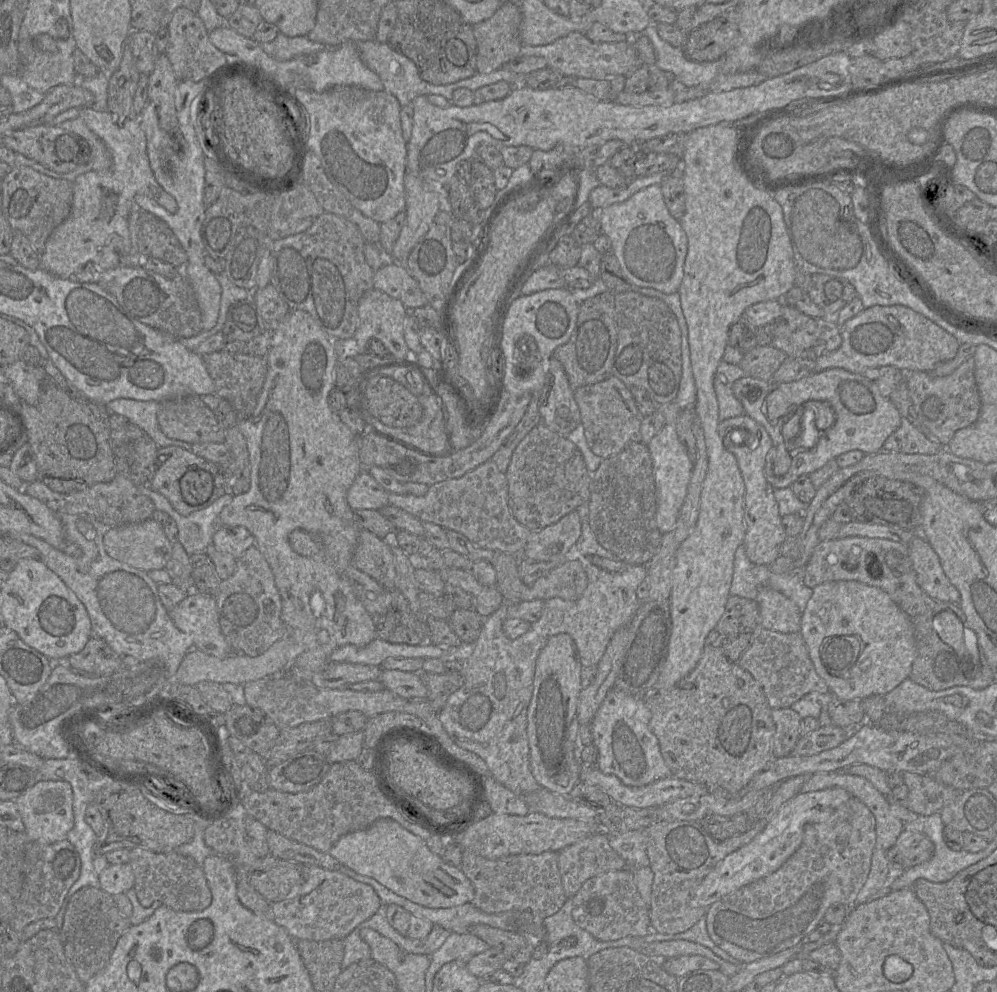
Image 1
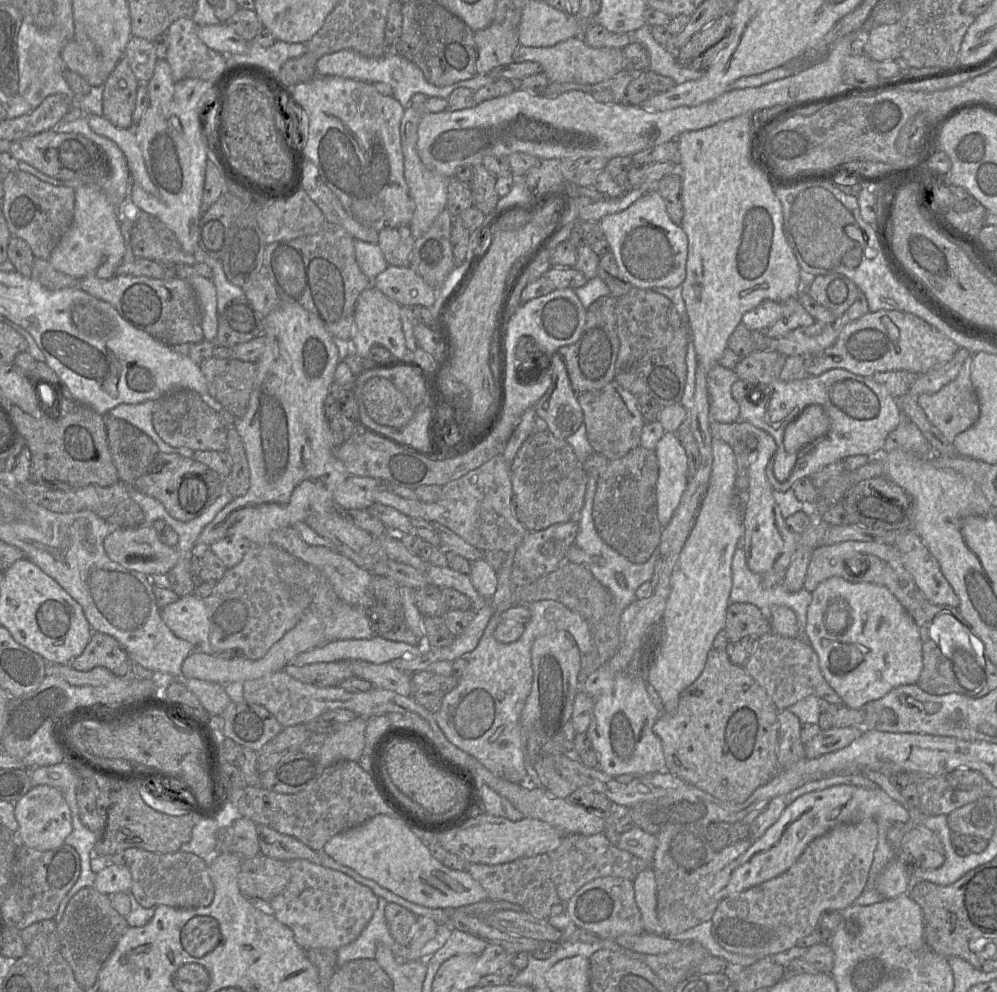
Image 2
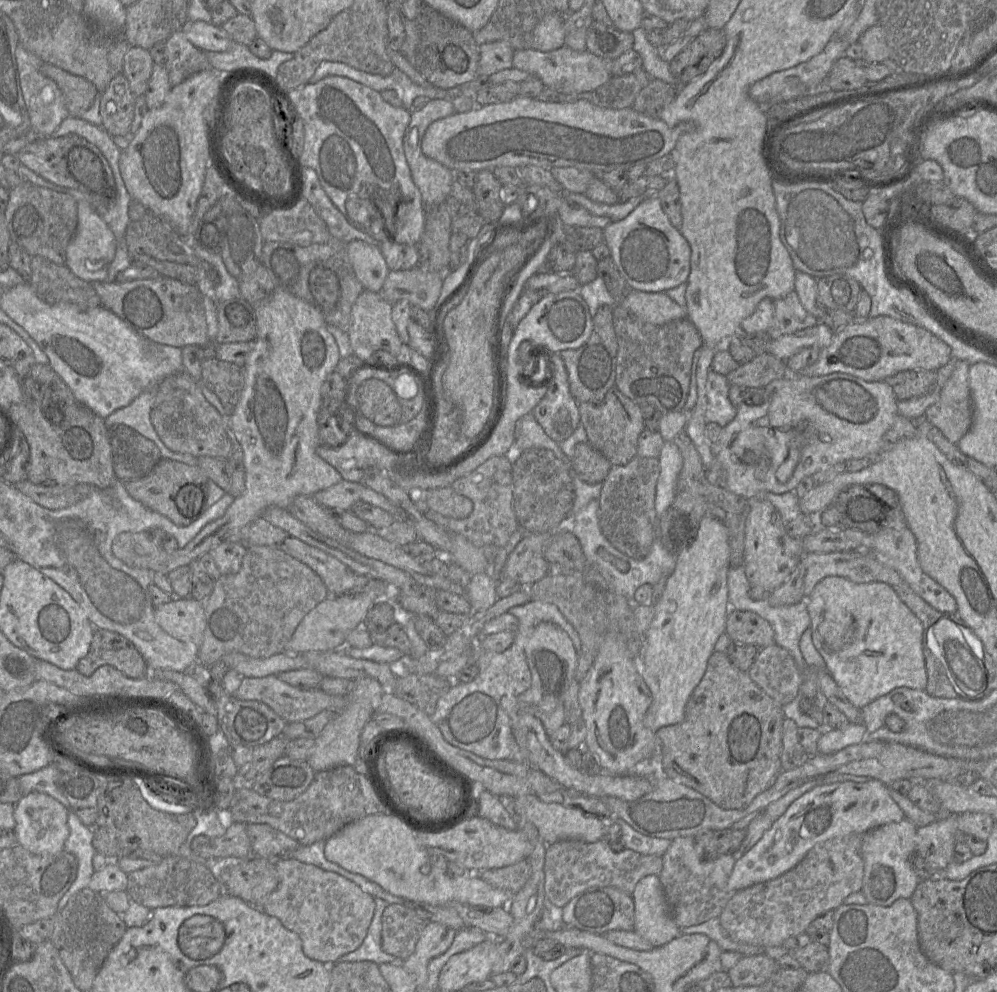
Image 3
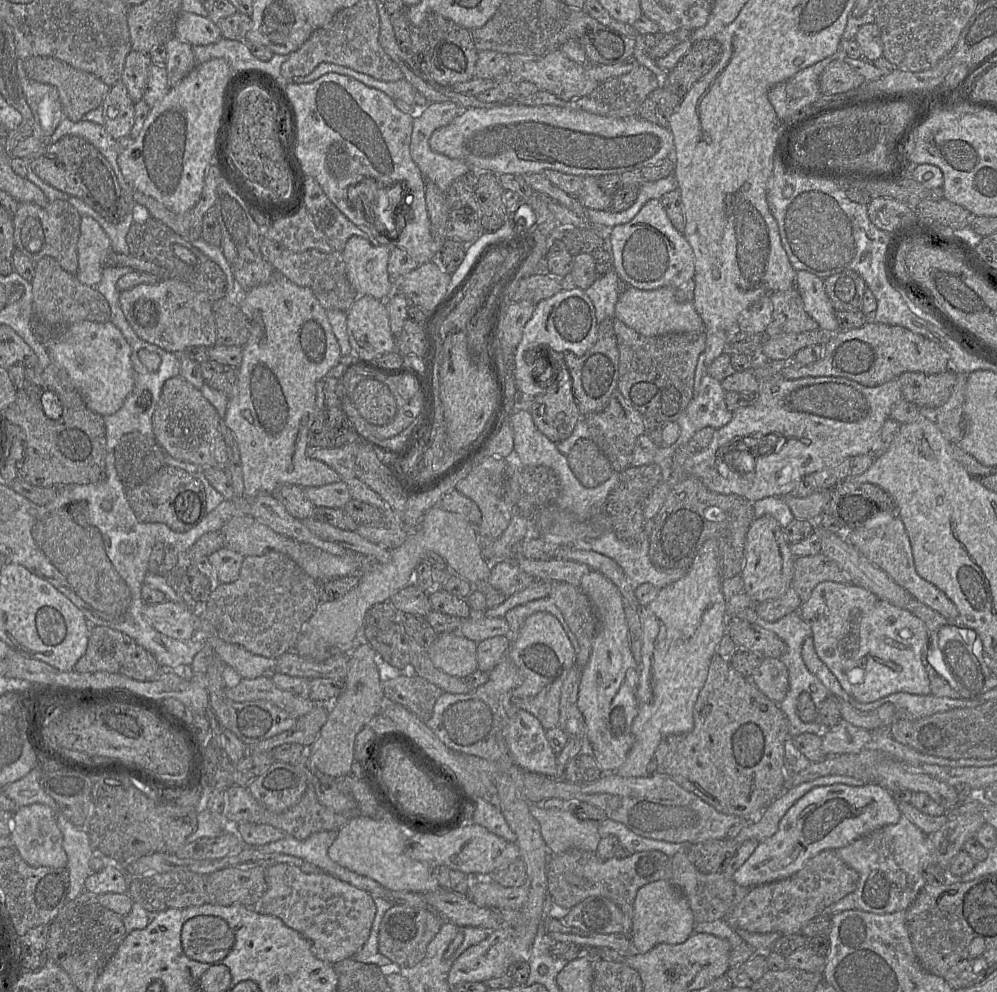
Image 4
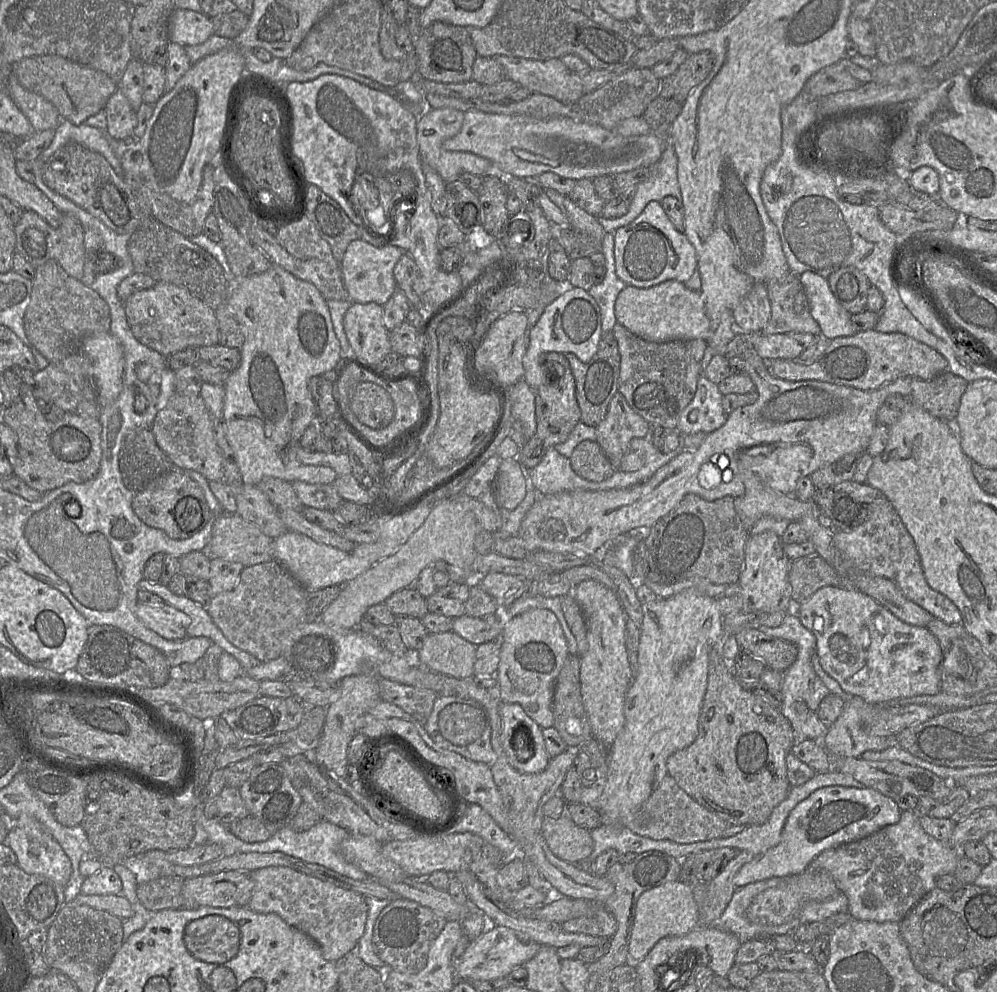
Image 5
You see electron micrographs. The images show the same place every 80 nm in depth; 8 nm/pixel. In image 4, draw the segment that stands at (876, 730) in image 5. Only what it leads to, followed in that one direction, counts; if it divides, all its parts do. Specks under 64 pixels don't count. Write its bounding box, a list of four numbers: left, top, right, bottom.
[821,719,874,756]

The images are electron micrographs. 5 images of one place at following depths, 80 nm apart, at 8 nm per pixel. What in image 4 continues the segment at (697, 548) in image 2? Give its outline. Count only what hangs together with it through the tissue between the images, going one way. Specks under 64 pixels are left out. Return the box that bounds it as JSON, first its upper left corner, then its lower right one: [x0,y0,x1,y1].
[616,539,728,777]

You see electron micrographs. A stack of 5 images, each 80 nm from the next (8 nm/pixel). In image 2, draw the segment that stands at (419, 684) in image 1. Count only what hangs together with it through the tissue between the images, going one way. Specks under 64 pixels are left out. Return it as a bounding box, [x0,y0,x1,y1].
[349,660,411,696]

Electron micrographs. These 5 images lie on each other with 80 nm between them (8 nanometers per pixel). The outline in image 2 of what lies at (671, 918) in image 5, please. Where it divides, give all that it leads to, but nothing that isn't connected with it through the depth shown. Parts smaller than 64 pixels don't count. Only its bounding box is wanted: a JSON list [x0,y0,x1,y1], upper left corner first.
[633,868,665,935]

